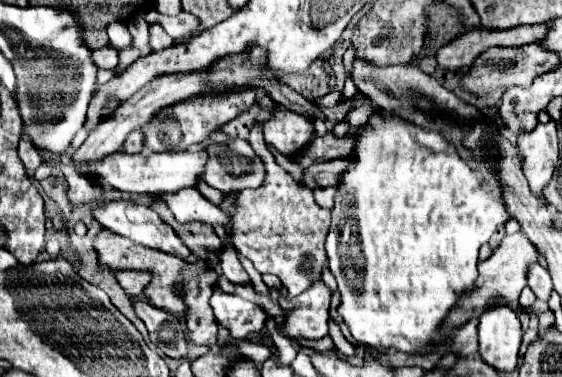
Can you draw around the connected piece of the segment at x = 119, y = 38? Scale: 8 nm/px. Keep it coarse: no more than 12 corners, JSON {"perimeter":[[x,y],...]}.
{"perimeter":[[109,23],[105,27],[115,47],[129,47],[125,23]]}

